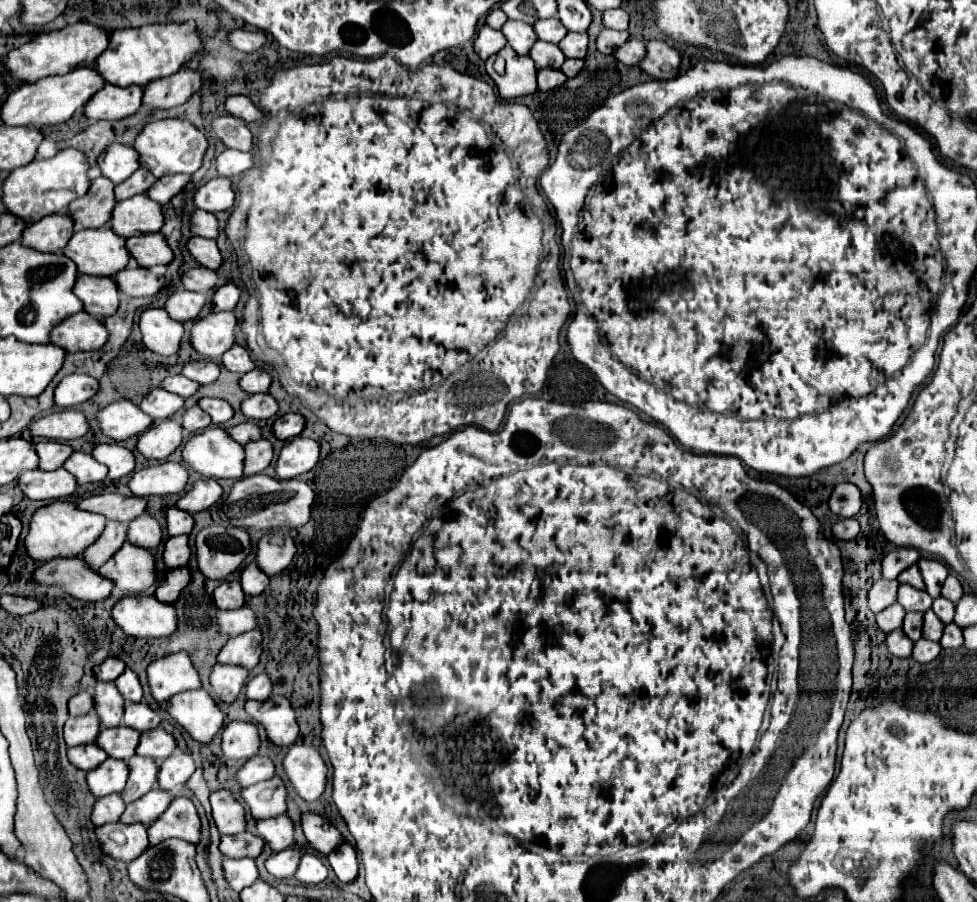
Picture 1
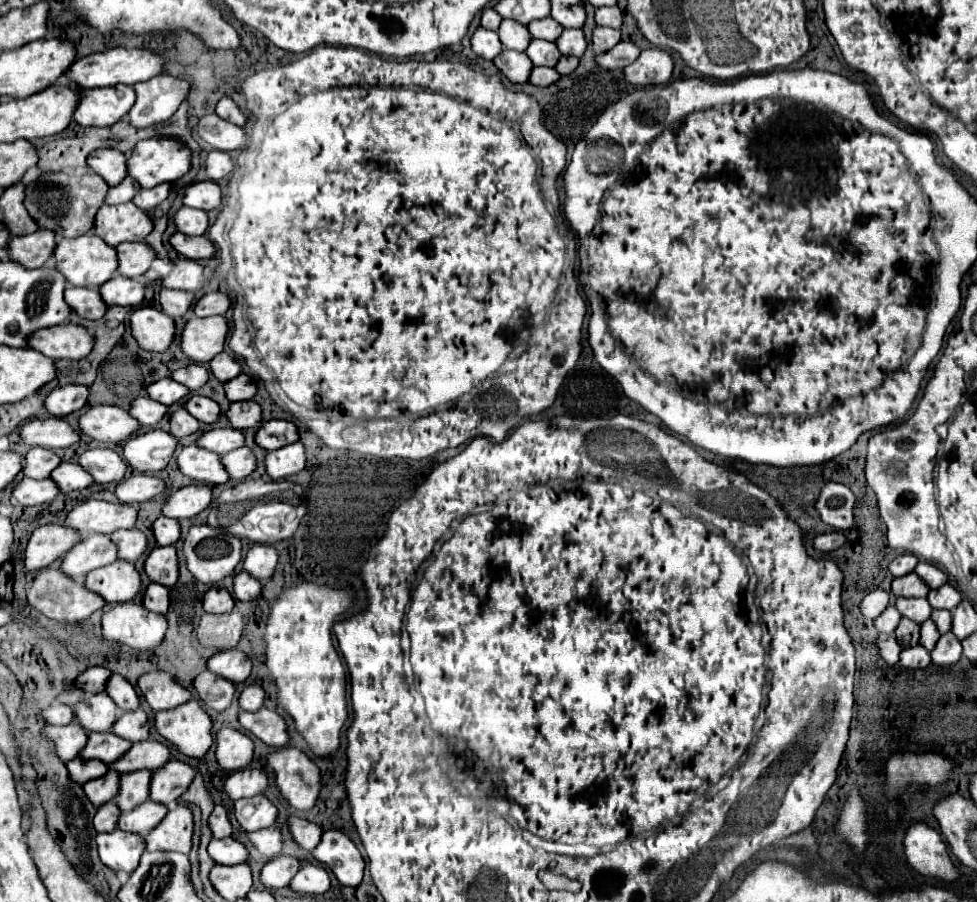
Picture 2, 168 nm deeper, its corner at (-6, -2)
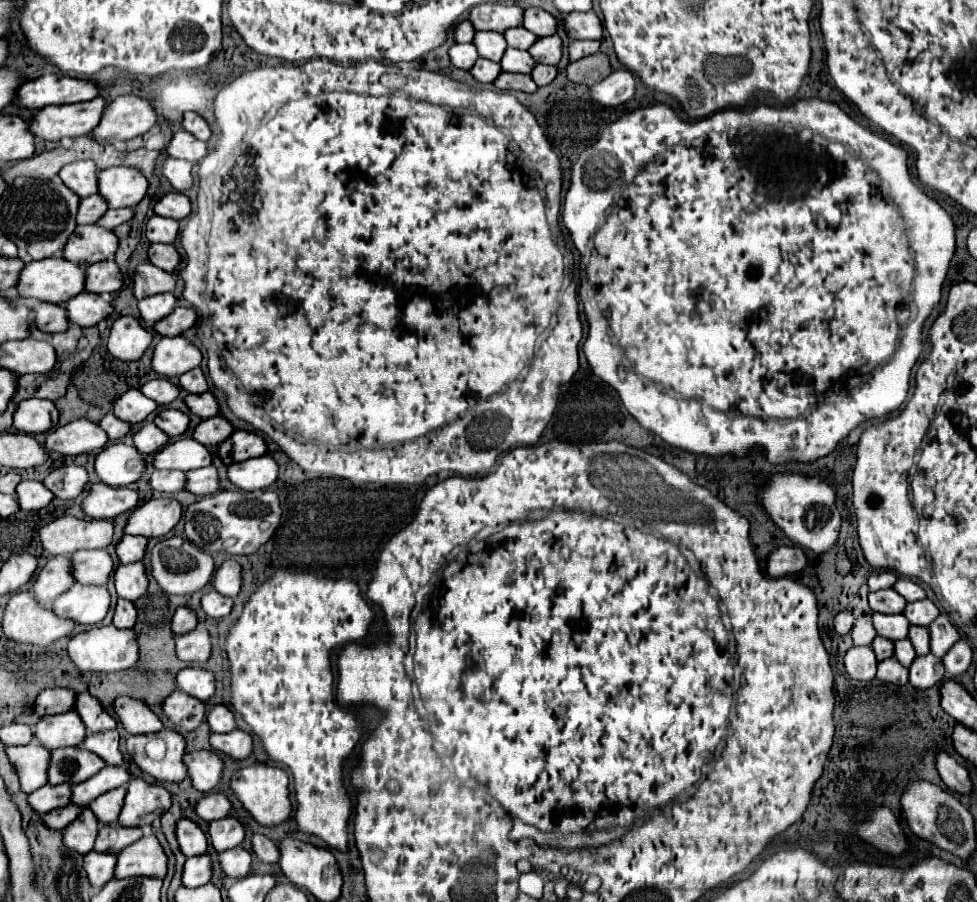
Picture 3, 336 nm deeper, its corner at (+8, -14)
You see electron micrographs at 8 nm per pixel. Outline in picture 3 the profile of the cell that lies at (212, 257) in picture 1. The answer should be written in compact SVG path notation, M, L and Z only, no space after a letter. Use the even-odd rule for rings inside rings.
M158 243L150 245L148 257L156 267L160 267L168 273L174 273L174 269L180 265L180 255L178 255L174 245L162 245L162 243L160 245Z

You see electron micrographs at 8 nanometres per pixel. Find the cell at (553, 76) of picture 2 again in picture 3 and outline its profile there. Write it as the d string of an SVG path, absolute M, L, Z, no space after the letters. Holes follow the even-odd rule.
M500 73L494 81L496 89L502 91L524 91L524 93L534 93L538 87L530 79L530 75L520 75L520 73Z

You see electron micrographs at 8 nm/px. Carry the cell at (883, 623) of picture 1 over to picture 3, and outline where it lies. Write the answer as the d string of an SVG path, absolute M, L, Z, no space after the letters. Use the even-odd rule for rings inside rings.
M858 619L858 621L854 623L850 635L852 635L854 645L870 645L872 639L876 637L876 631L874 631L874 627L872 627L870 621L862 621L862 619Z

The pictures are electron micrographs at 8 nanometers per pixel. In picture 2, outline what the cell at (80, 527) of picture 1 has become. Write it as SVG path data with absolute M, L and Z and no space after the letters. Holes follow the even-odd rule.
M48 523L40 525L28 541L24 565L28 571L38 571L64 557L80 541L80 533L68 525Z

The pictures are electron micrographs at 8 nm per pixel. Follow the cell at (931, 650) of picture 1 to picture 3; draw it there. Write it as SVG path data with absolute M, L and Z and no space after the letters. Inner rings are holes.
M894 657L890 659L884 659L878 663L878 673L876 677L880 681L886 681L886 683L896 683L896 685L906 685L908 683L908 669L902 667L900 663L896 663Z

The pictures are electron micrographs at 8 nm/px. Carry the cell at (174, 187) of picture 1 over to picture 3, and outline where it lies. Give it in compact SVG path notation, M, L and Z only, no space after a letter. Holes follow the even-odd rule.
M110 209L110 211L106 211L98 221L96 221L96 225L100 225L100 227L108 227L108 229L112 229L112 227L118 227L120 223L124 223L124 221L128 221L128 219L132 219L132 209Z

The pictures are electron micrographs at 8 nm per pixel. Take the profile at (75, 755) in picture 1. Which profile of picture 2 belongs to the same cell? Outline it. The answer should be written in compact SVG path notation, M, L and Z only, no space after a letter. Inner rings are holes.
M80 757L68 761L66 767L70 771L70 777L80 785L84 785L90 779L98 779L108 771L106 763L102 763L98 759L80 759Z

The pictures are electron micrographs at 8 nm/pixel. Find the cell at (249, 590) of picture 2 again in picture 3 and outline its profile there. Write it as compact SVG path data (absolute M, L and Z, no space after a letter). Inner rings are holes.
M210 591L210 593L202 595L200 605L202 605L204 613L208 617L212 617L212 619L222 619L232 611L232 599L224 597L224 595L216 593L216 591Z

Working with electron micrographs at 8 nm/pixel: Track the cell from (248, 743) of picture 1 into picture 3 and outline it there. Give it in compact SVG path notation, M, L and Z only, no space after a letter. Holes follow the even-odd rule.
M194 751L184 755L184 765L188 769L188 777L196 791L208 793L222 775L222 759L214 751Z

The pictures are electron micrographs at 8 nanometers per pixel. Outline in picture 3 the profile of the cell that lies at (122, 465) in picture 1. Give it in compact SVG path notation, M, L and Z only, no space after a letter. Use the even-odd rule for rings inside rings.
M78 465L60 467L52 471L42 483L58 499L76 499L88 483L88 473L84 467Z

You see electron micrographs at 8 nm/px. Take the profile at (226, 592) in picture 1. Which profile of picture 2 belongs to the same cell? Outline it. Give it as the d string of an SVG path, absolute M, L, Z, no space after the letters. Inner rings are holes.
M212 587L204 595L204 611L206 613L228 613L234 609L234 605L236 605L236 601L226 589Z

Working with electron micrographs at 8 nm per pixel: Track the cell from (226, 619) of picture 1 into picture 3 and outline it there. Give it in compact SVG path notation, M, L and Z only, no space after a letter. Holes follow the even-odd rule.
M194 629L186 635L178 635L176 639L176 657L184 663L204 663L210 657L212 645L210 635L204 629Z

